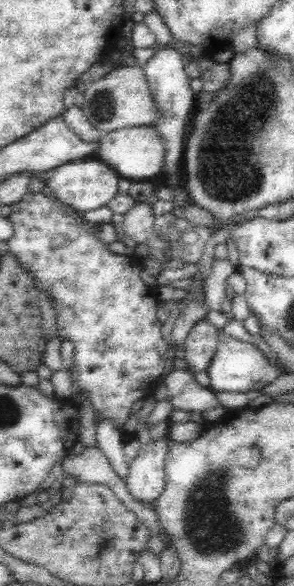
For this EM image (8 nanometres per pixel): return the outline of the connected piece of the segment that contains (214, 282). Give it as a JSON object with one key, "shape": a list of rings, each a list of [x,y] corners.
{"shape":[[[215,258],[204,288],[205,302],[215,311],[221,311],[228,320],[233,319],[232,303],[226,295],[227,279],[232,272],[237,272],[237,267],[227,258]]]}

